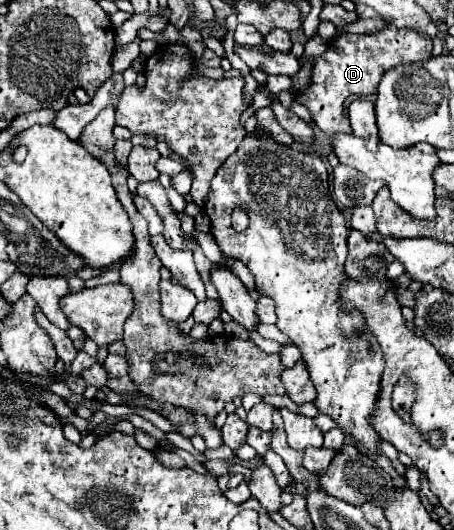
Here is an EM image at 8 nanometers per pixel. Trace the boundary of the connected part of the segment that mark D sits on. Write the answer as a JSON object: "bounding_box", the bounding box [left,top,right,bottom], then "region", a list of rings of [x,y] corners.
{"bounding_box":[295,25,431,135],"region":[[[385,25],[385,29],[369,35],[343,33],[329,41],[327,51],[315,59],[311,85],[295,95],[295,101],[313,113],[313,121],[327,135],[351,133],[349,119],[343,117],[343,101],[349,95],[371,95],[377,93],[377,85],[383,73],[391,67],[405,63],[421,63],[431,55],[431,37],[417,33],[415,29],[399,29]]]}

